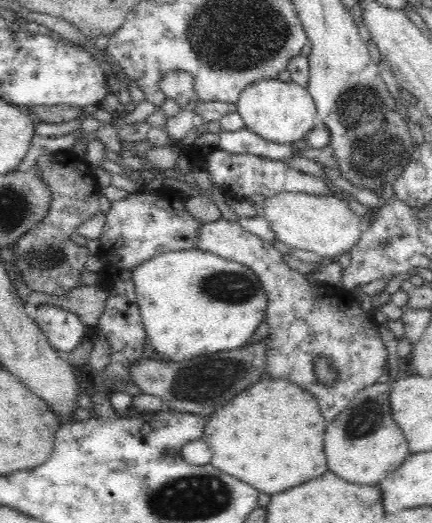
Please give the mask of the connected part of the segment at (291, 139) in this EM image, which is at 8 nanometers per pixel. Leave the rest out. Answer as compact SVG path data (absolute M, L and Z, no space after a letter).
M259 79L249 83L236 101L243 127L268 142L291 144L303 139L317 123L315 102L307 88L291 80Z

